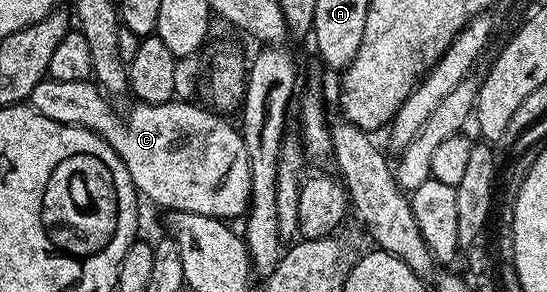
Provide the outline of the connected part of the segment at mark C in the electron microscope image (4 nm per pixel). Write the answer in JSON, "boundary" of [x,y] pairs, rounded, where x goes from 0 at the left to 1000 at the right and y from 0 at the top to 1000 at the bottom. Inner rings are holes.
{"boundary":[[[88,260],[64,288],[64,315],[57,315],[51,346],[51,360],[86,397],[86,411],[172,445],[221,538],[252,668],[260,682],[274,678],[283,702],[296,705],[296,723],[333,719],[406,753],[428,753],[433,743],[439,750],[453,723],[459,671],[459,575],[452,548],[452,493],[444,493],[439,442],[428,421],[424,432],[417,401],[373,360],[351,363],[353,356],[346,342],[318,342],[298,356],[250,349],[230,384],[227,404],[207,366],[212,360],[168,277],[101,274]]]}

